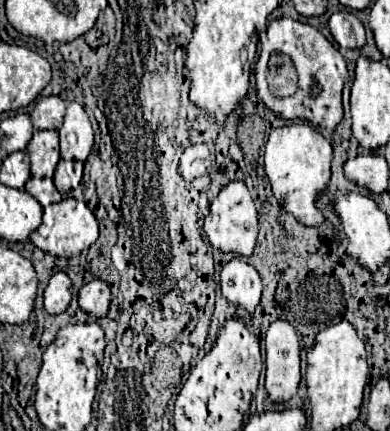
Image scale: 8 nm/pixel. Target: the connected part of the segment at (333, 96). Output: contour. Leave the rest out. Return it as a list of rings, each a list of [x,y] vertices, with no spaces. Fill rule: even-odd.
[[[290,17],[276,19],[268,25],[268,41],[262,47],[258,65],[256,65],[256,81],[258,81],[258,97],[262,103],[280,119],[304,119],[310,121],[312,125],[324,127],[324,129],[334,129],[342,121],[342,87],[344,81],[348,79],[348,69],[344,57],[338,53],[338,49],[312,25],[294,21]],[[272,53],[284,53],[294,61],[294,67],[298,71],[298,91],[292,97],[278,99],[270,93],[268,83],[266,83],[266,73],[268,73],[268,59]]]

